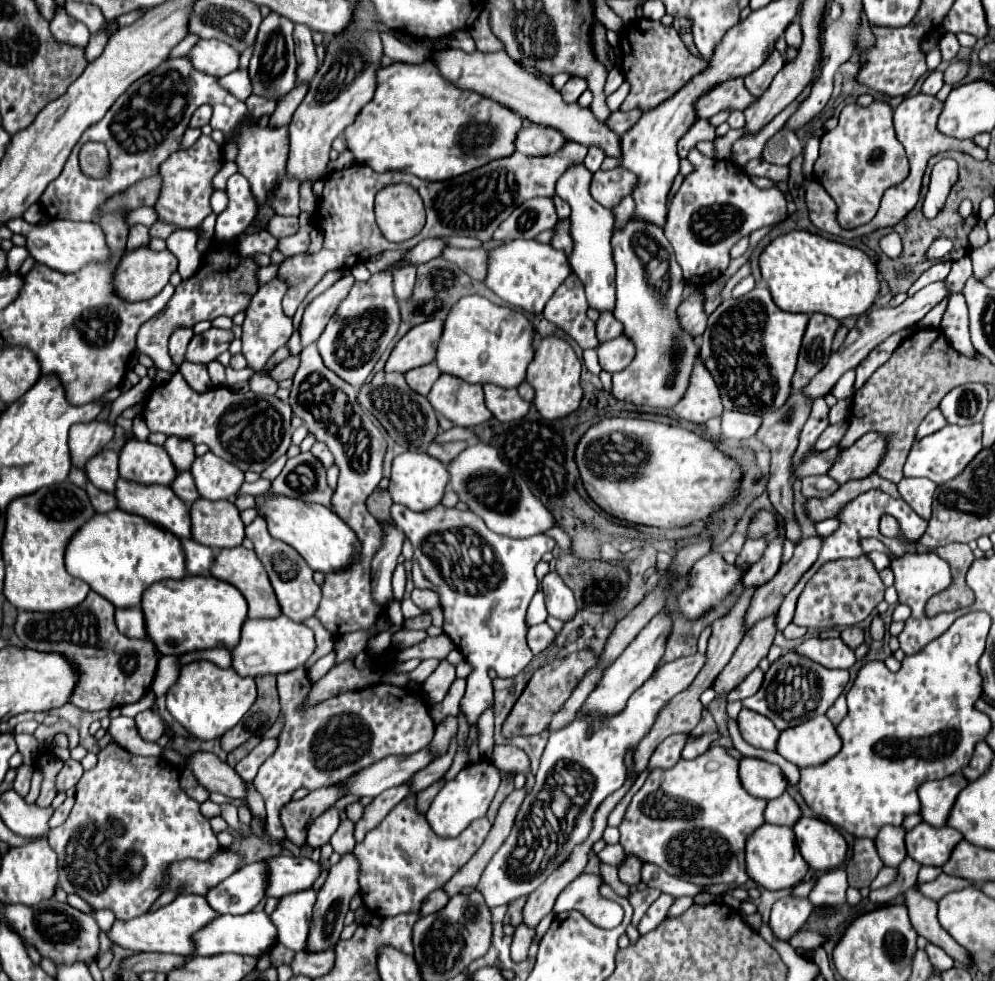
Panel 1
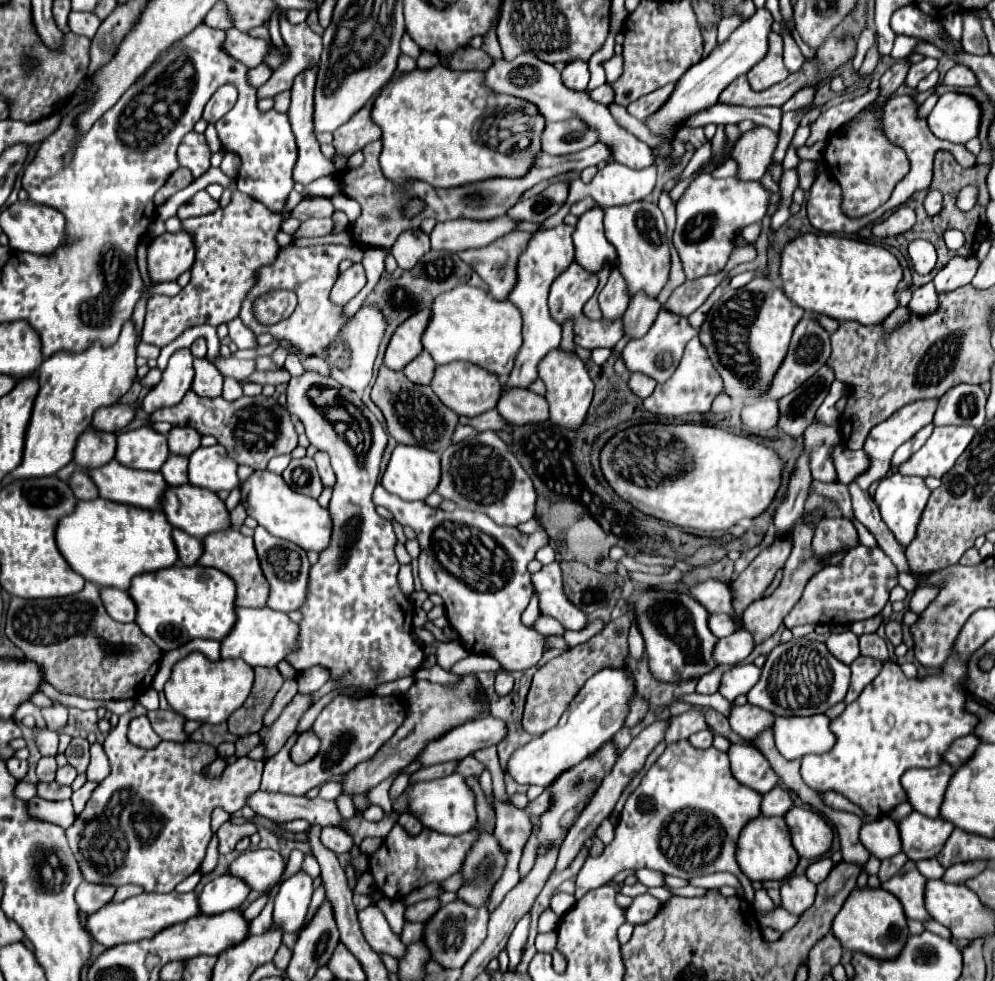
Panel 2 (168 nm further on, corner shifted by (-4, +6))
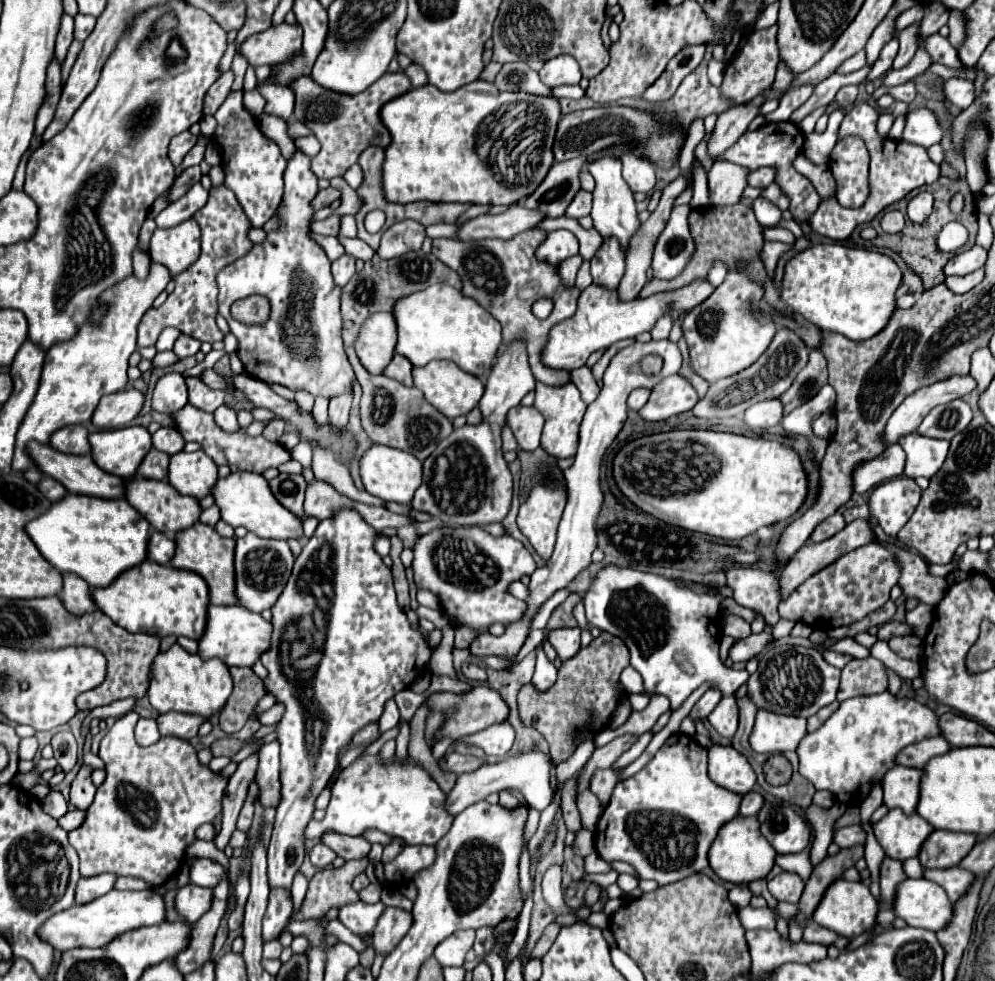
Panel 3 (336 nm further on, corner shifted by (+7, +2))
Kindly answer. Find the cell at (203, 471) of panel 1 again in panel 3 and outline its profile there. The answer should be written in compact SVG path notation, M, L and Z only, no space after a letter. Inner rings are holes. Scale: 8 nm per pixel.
M180 451L170 457L168 483L182 495L202 499L210 495L210 487L218 479L216 463L204 453Z

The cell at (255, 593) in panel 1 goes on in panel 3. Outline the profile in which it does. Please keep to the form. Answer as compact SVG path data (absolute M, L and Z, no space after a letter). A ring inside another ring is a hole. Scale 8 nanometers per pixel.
M196 523L194 527L188 527L186 531L180 531L176 537L176 553L170 561L172 567L176 569L186 569L192 573L198 573L206 585L208 585L208 595L212 605L234 605L236 595L234 595L234 539L220 537L214 527Z

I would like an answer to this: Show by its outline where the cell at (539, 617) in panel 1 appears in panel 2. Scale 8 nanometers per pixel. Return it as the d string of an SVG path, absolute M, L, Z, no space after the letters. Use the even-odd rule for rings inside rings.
M539 613L537 621L531 627L535 631L541 631L543 635L563 635L563 625L557 619L553 619L553 617L545 615L545 613Z

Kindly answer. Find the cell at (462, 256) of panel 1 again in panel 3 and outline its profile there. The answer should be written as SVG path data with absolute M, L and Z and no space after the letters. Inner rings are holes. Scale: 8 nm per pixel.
M530 229L508 241L502 239L484 239L484 241L460 241L456 237L438 237L432 239L432 253L454 269L462 279L462 293L480 303L498 323L502 325L502 339L524 339L530 355L530 369L534 377L550 387L564 385L570 381L568 371L552 371L540 363L540 351L548 339L548 331L552 325L568 319L576 311L576 301L580 295L578 287L568 287L562 283L558 275L558 265L542 263L536 259L536 249L542 239L546 239L546 231ZM540 297L548 297L554 301L554 309L548 319L540 321L532 315L532 303Z

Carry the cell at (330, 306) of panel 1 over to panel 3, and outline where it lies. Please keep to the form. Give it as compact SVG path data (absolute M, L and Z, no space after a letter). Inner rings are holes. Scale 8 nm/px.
M344 253L336 261L332 261L332 275L334 275L334 283L344 287L350 281L350 277L354 275L354 257Z

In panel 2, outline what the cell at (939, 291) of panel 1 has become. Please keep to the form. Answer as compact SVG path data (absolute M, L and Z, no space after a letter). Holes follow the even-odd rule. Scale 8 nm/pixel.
M953 257L933 279L935 289L939 293L945 291L955 291L957 287L963 287L971 283L971 279L977 273L977 259L975 257Z

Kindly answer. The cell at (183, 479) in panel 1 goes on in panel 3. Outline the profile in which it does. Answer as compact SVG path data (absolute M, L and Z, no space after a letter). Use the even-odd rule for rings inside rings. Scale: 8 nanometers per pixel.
M150 449L148 455L142 459L142 465L138 467L138 475L146 477L146 479L166 479L166 471L168 471L168 455L158 451L158 449Z

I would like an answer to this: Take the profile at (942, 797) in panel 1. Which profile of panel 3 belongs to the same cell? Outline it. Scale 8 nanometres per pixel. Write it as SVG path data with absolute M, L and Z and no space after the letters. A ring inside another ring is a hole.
M902 765L892 767L882 777L884 789L884 805L894 809L900 807L906 815L916 811L916 803L920 797L920 769L908 769Z

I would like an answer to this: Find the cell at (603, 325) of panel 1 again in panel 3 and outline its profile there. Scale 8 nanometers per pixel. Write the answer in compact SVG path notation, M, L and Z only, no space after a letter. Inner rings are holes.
M610 237L604 239L602 247L592 257L592 277L596 285L604 285L608 289L618 287L622 275L624 275L624 259L626 253L622 251L618 239Z

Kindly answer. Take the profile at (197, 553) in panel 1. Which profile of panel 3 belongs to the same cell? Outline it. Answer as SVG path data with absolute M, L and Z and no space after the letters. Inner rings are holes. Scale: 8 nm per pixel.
M154 531L150 535L150 543L148 543L148 559L158 561L158 563L168 563L172 555L174 555L174 541L168 539L166 535Z

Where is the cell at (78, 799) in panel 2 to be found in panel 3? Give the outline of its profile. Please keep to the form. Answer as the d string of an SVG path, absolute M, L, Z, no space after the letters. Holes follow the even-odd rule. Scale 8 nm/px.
M82 765L76 779L72 781L72 787L70 787L70 803L76 805L82 811L90 807L90 803L94 799L94 793L96 793L96 787L94 787L94 783L90 779L92 771L94 771L94 767Z

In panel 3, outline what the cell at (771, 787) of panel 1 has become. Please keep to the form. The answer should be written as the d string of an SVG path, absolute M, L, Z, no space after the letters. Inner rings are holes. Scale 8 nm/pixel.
M712 745L708 749L708 777L738 795L746 795L756 785L756 773L734 747Z

